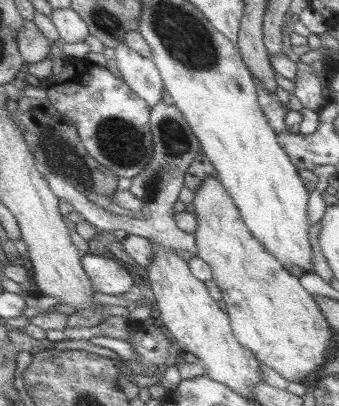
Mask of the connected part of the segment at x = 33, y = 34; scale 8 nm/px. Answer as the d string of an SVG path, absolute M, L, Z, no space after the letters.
M27 20L19 36L20 51L27 64L40 63L52 53L53 41L50 40L33 21Z

